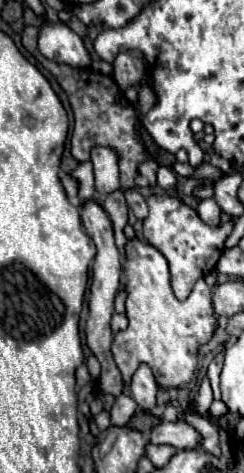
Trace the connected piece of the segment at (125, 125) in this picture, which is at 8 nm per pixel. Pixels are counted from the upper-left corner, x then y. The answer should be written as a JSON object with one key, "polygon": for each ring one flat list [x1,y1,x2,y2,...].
{"polygon":[[27,26,23,30,23,46,49,70,53,76,57,76,59,84,69,96,69,104,73,108,75,116,75,128,71,136,71,154,77,162,89,162,91,160,91,150,95,146,107,146,117,152,119,156,119,172,121,172,121,188,153,188,157,186,157,164,153,160,143,160,143,144,135,134,135,108,129,104,119,86,113,82,111,76,105,76,93,68,85,70,75,70,69,66,57,66,55,62,49,62,45,56,39,54,37,50,37,36,39,30,35,26]]}

